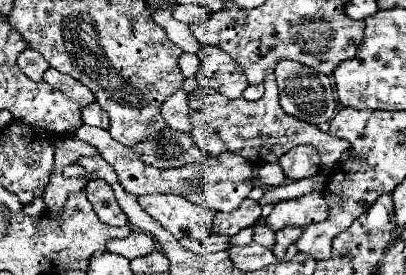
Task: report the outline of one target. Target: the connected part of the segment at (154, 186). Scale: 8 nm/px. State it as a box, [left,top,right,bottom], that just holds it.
[76,124,256,212]

